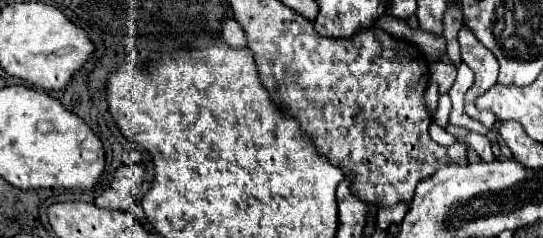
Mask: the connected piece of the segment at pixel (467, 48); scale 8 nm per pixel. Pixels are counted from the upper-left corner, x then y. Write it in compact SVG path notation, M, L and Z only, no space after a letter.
M461 27L457 39L461 45L463 63L467 63L475 73L475 83L465 95L465 113L483 123L487 131L493 131L499 123L497 117L493 113L481 113L475 107L475 99L497 83L497 61L491 57L491 53L487 53L487 49L483 49L483 45L479 45L479 41L475 41L475 35L467 27Z

